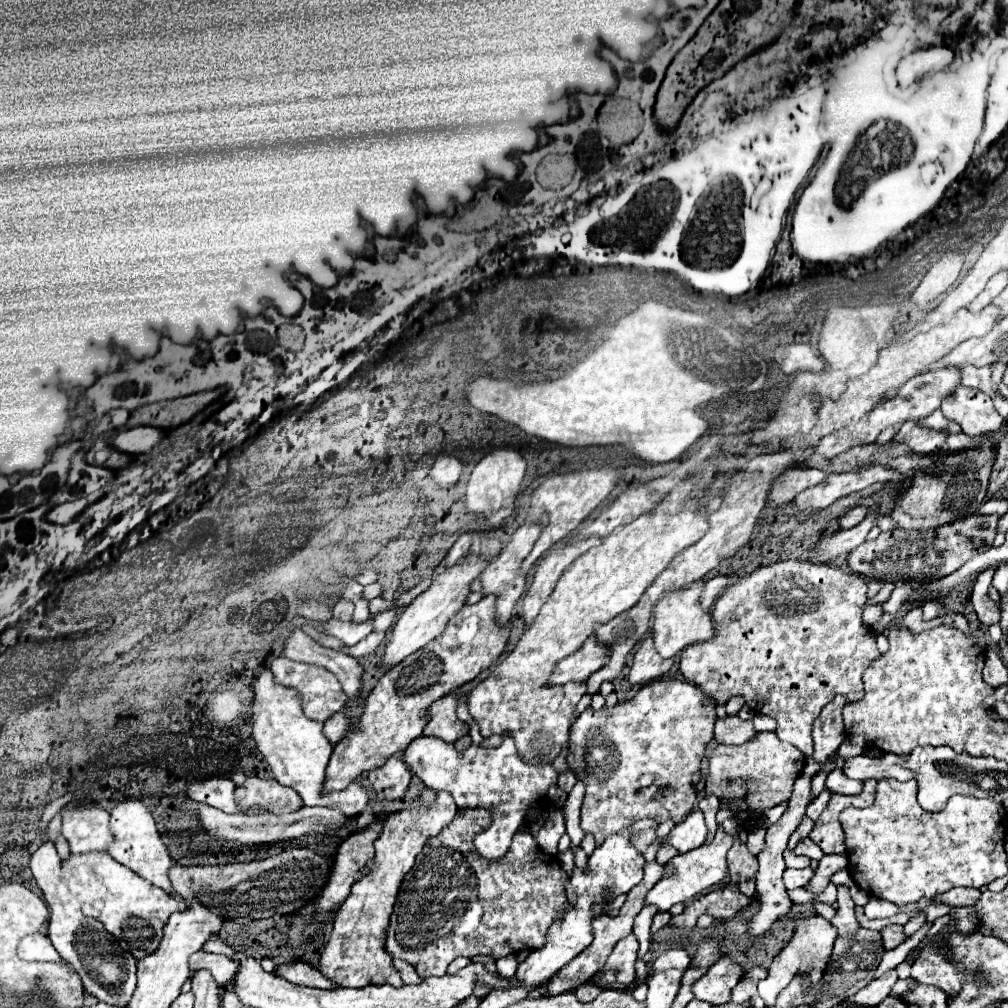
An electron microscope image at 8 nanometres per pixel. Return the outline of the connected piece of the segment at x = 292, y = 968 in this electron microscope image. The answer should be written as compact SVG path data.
M298 960L294 964L282 964L274 970L276 976L296 984L296 986L310 986L310 988L336 988L336 984L332 984L326 976L322 976L320 970L316 970L314 966Z

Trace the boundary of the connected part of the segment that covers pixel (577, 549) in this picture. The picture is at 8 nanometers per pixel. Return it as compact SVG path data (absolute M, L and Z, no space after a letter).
M588 536L588 538L576 540L572 544L558 544L556 548L548 550L538 560L536 572L534 572L534 582L524 596L524 620L526 620L526 624L532 624L532 618L538 616L542 604L552 594L552 590L554 590L560 574L564 572L564 568L568 564L572 564L578 556L588 552L590 548L598 546L600 542L602 542L602 538Z

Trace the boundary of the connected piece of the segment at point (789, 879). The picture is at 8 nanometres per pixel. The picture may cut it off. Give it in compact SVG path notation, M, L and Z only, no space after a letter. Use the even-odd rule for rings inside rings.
M806 867L804 870L786 869L786 872L784 872L784 884L786 884L788 890L794 890L794 888L804 886L812 876L814 876L814 870L811 867Z

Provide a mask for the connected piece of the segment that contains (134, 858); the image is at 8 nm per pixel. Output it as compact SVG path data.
M132 800L132 802L120 802L118 806L114 806L114 810L110 812L110 834L112 834L112 842L108 846L108 854L116 862L134 870L138 876L142 876L150 884L160 886L162 890L166 890L170 894L174 892L172 884L168 880L168 870L172 866L172 860L168 856L166 844L162 842L162 838L156 830L150 810L142 802Z

